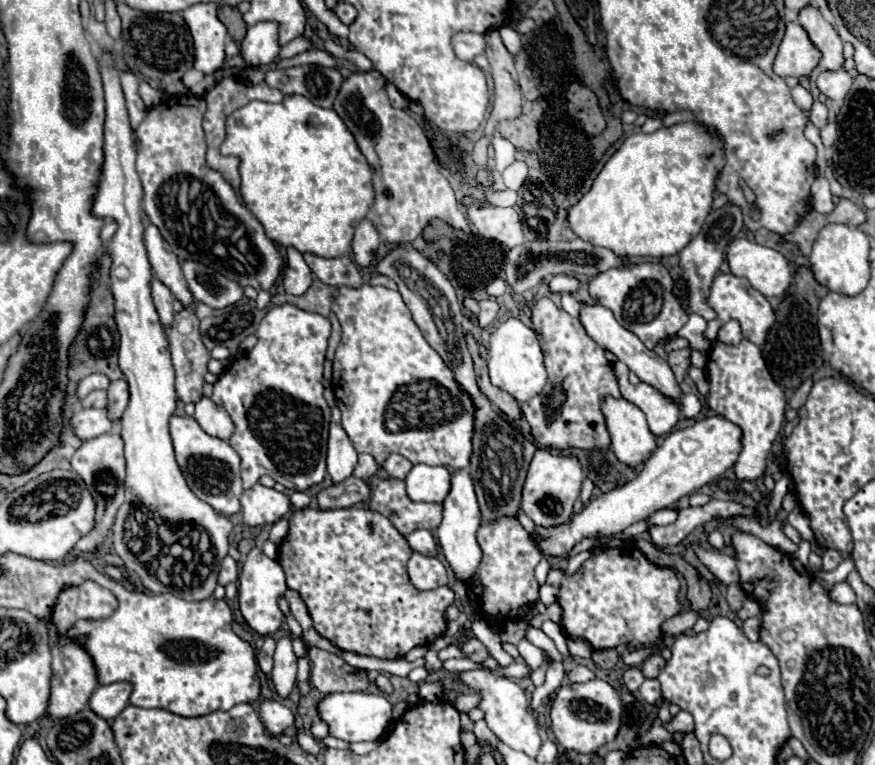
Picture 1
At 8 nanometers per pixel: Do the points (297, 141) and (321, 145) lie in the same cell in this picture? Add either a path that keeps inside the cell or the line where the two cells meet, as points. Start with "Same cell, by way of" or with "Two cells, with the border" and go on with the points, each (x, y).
Same cell, by way of (309, 142)

